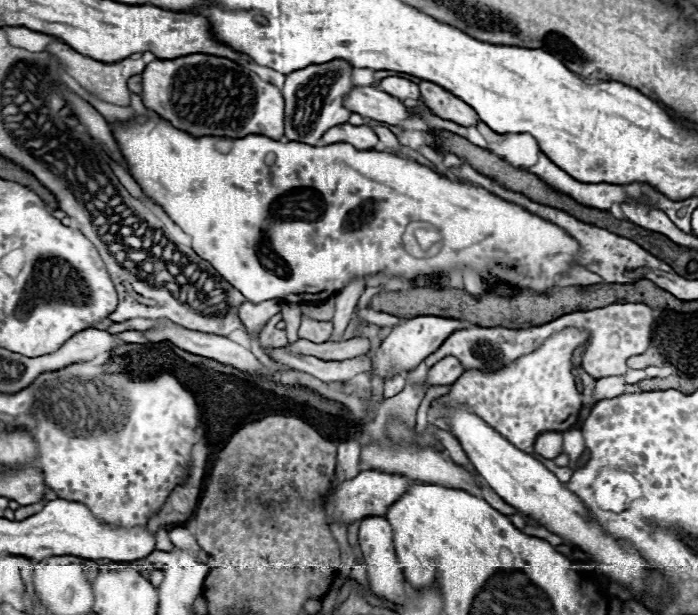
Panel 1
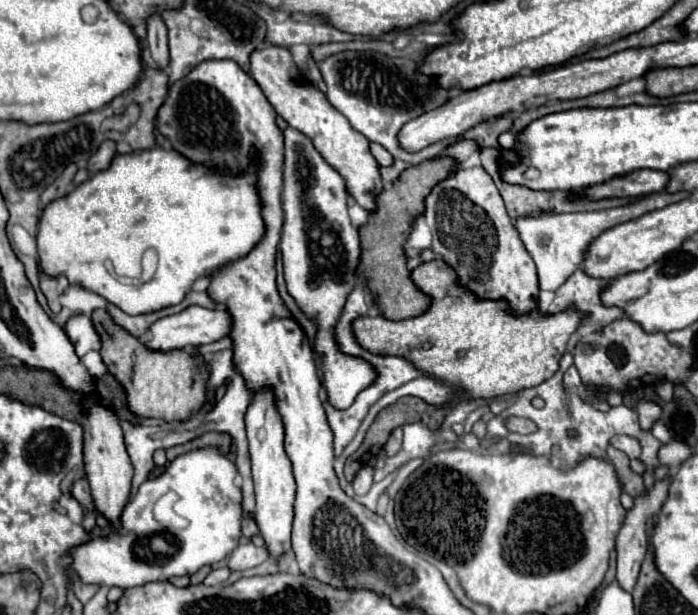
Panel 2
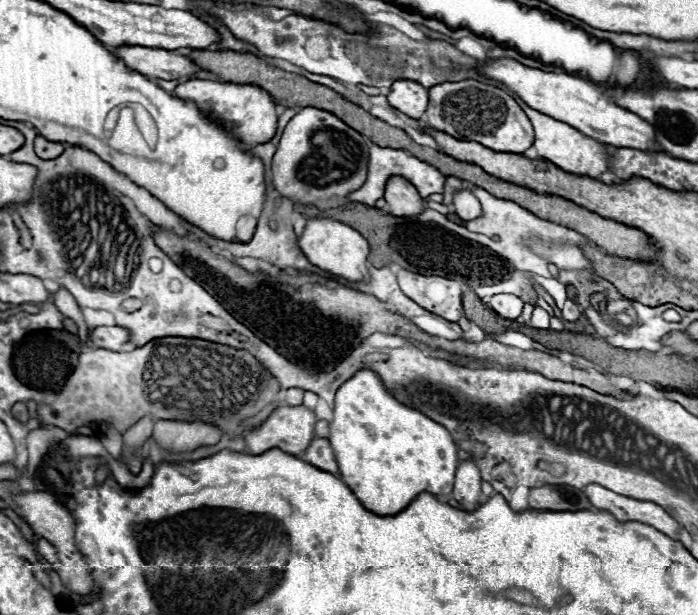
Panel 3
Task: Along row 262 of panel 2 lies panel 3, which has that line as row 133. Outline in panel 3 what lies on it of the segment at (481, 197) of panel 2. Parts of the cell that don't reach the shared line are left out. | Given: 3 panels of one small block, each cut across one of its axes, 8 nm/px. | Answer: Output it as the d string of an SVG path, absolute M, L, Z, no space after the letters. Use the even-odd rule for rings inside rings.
M478 80L442 82L438 86L432 86L426 116L428 124L434 130L468 142L480 142L486 148L498 152L522 154L534 144L534 128L520 104L508 92Z

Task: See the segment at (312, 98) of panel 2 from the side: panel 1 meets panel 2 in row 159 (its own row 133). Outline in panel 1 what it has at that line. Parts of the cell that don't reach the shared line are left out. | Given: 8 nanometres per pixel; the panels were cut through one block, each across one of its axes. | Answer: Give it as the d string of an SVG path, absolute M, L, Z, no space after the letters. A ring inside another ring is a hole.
M340 124L330 128L320 140L320 146L334 144L334 142L346 142L352 144L356 150L372 150L378 144L378 136L368 126L352 126L352 124Z

